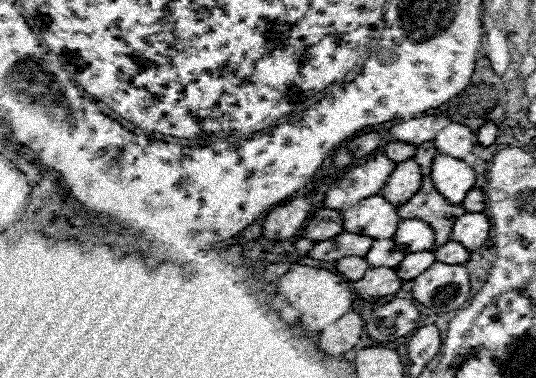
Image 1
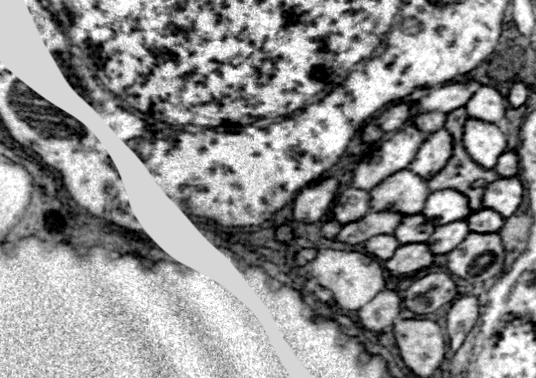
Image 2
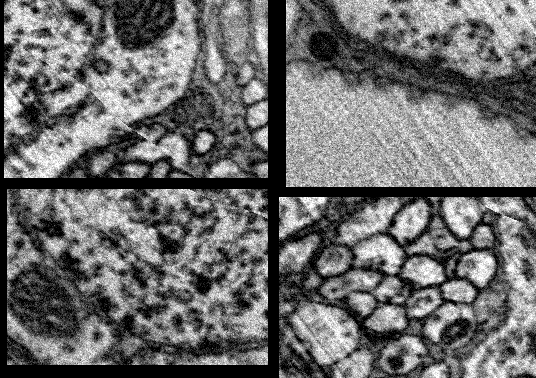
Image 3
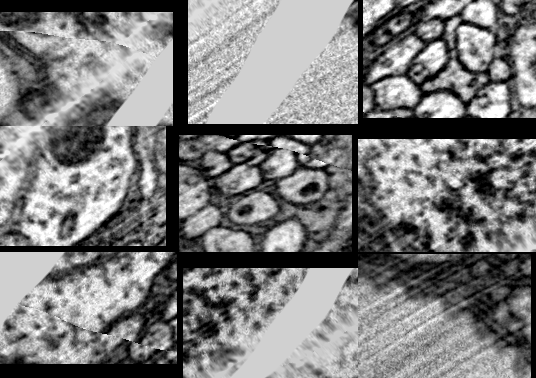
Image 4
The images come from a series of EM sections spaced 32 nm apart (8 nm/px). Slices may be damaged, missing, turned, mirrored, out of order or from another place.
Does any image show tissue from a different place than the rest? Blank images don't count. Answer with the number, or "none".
none

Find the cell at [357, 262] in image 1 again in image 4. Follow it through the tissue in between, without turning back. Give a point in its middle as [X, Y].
[217, 164]

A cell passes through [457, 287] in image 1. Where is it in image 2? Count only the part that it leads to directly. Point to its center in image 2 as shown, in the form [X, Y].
[479, 258]

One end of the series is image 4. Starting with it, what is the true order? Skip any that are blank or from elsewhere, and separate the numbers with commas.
4, 3, 2, 1

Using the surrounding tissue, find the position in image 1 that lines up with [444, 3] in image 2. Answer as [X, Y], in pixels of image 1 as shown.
[421, 36]

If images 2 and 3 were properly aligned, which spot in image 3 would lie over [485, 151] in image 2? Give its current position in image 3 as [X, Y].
[461, 223]

